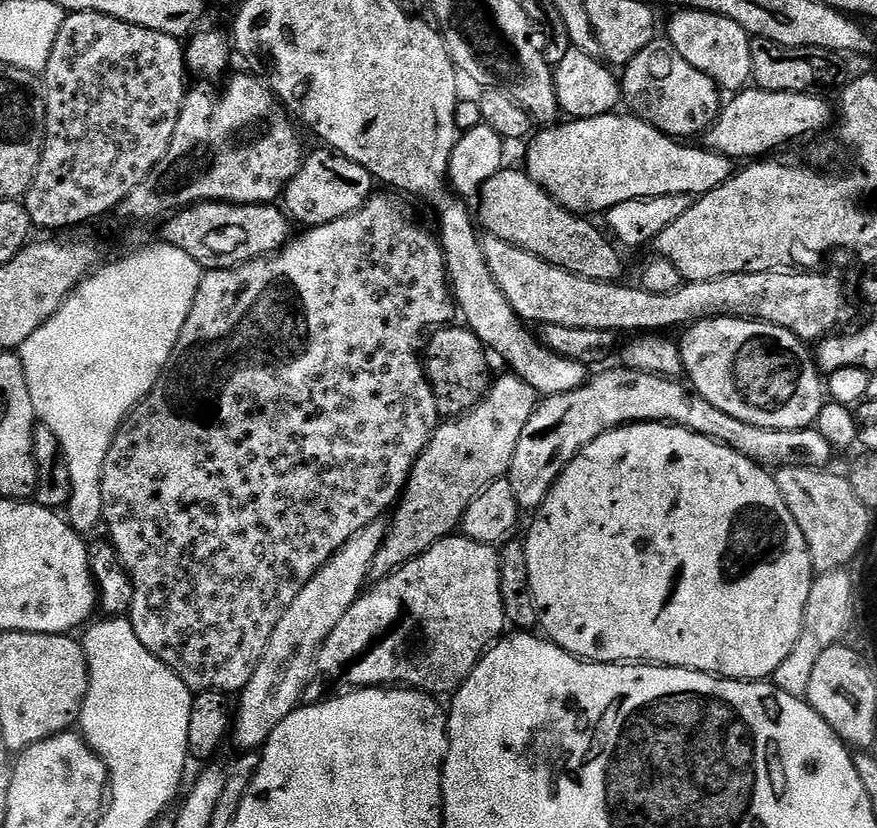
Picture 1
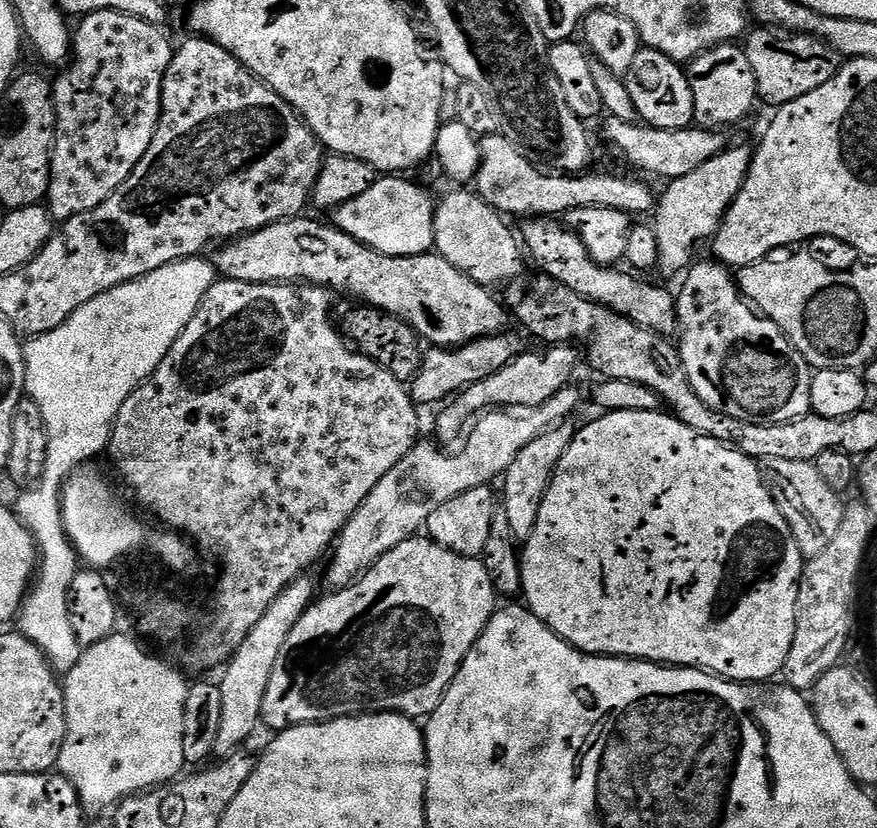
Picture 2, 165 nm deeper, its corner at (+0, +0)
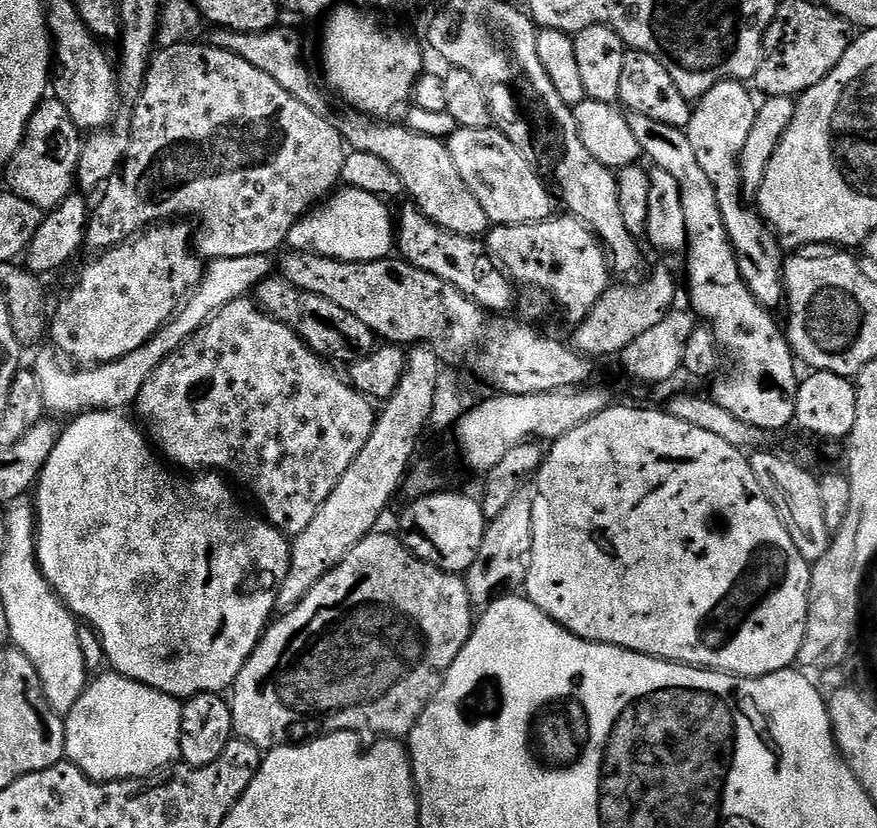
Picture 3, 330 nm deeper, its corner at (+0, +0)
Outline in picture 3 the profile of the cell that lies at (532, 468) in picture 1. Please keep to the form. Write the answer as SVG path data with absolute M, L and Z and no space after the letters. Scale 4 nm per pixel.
M524 486L518 494L514 494L514 498L510 498L502 514L489 519L482 546L478 546L478 558L474 558L468 567L466 579L473 605L487 606L501 596L519 593L528 577L533 546L534 492L531 487Z

